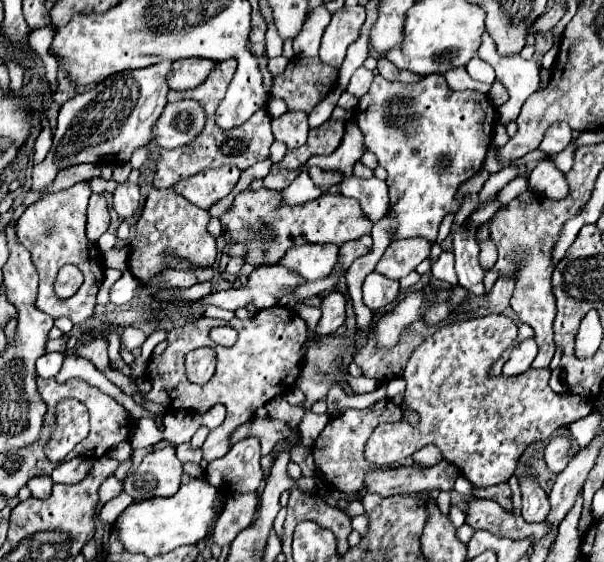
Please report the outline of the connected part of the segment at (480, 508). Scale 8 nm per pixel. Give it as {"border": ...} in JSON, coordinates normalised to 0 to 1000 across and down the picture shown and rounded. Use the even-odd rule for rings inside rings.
{"border":[[[801,888],[775,891],[772,931],[781,941],[805,941],[825,956],[844,956],[844,959],[877,956],[881,970],[887,966],[887,959],[894,959],[894,952],[901,952],[901,931],[877,934],[864,923],[864,916],[841,913],[818,891],[801,891]]]}

